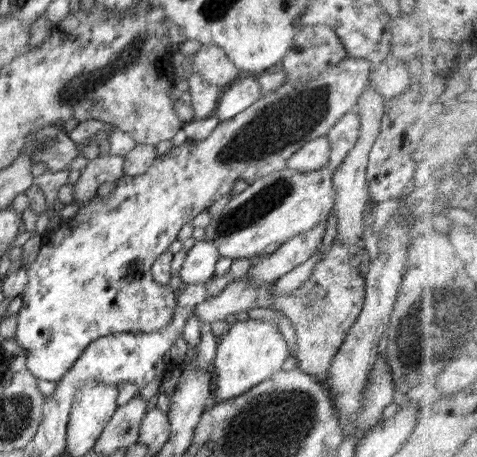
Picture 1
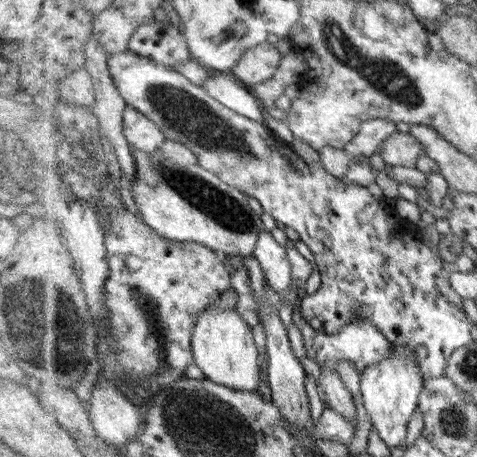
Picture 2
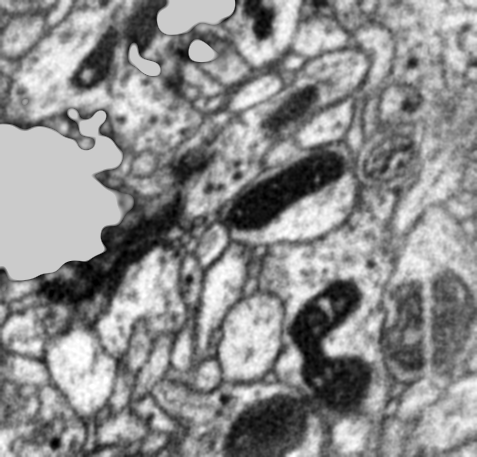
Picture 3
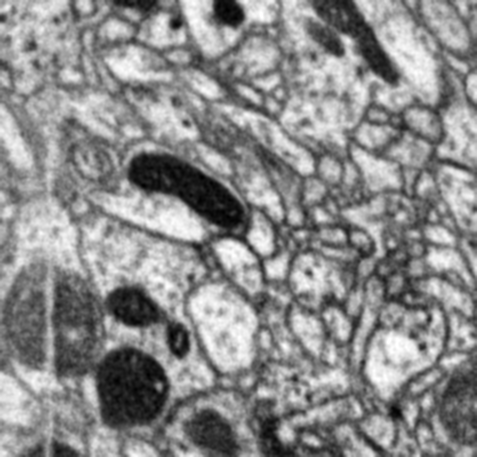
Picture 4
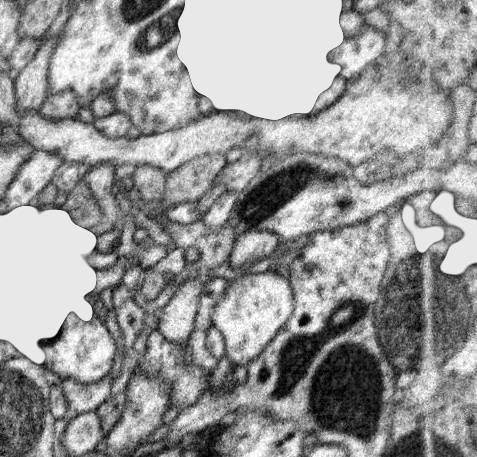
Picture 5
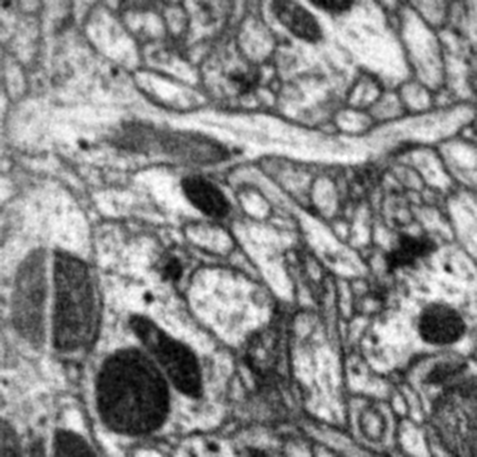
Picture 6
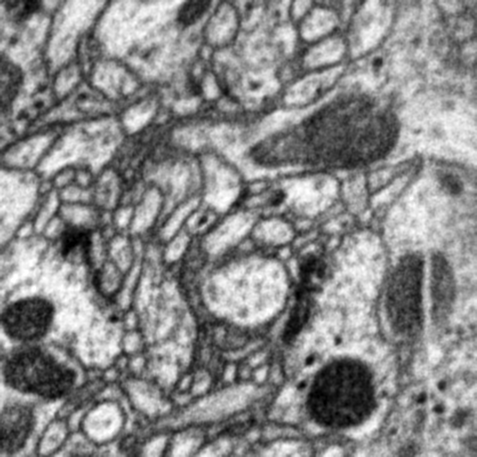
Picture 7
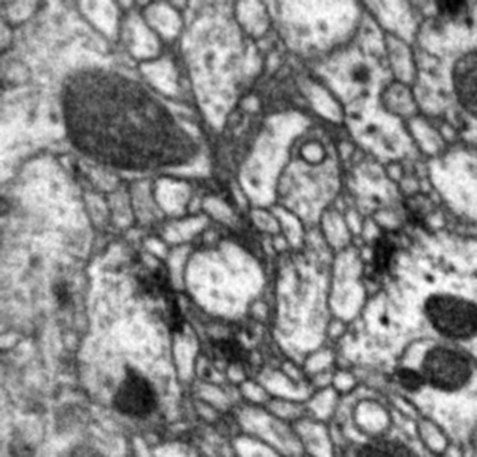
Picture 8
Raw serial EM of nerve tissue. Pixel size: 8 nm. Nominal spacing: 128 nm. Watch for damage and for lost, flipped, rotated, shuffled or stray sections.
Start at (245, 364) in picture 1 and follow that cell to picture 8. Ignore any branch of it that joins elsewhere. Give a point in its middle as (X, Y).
(222, 281)

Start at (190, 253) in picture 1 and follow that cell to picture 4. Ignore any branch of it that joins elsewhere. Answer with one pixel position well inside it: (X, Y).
(260, 235)

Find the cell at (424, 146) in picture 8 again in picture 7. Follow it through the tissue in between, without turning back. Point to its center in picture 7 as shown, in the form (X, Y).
(25, 154)

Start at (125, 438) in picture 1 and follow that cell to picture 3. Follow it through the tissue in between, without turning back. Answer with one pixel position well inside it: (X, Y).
(158, 365)

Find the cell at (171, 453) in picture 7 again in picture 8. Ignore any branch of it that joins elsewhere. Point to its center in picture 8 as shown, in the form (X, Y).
(252, 421)

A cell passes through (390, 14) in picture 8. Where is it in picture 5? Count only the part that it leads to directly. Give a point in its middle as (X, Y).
(33, 85)

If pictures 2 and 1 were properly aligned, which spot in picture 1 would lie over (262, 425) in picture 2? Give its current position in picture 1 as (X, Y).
(214, 425)

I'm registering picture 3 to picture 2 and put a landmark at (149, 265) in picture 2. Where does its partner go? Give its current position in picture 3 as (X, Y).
(327, 265)

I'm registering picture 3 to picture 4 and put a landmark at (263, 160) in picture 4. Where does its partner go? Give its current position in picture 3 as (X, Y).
(213, 160)

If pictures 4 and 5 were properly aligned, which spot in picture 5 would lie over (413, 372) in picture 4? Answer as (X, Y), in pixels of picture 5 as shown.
(63, 372)

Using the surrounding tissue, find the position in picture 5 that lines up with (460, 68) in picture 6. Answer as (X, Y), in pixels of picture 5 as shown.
(16, 68)

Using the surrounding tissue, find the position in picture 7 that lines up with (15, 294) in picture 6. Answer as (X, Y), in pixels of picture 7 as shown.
(461, 294)

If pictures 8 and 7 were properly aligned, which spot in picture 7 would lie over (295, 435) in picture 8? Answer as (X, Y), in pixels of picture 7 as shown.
(181, 435)

